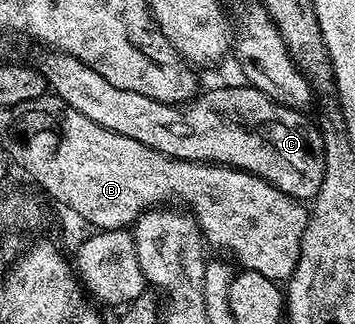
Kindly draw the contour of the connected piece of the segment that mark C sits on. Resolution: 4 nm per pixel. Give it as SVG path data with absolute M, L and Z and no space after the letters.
M45 53L39 64L39 70L50 85L52 94L57 95L67 105L71 105L71 109L75 109L79 113L83 113L83 117L88 117L90 121L95 121L95 125L103 125L103 129L111 129L111 133L119 133L123 137L131 137L131 141L139 141L143 145L147 145L151 149L155 149L159 153L163 153L172 159L191 159L199 161L203 155L221 155L222 159L233 159L233 167L238 163L249 163L249 167L257 167L257 147L261 147L261 151L265 151L265 179L269 180L273 186L281 183L279 190L282 187L289 187L289 192L297 191L294 199L298 201L312 200L316 187L320 185L321 178L325 172L323 166L323 152L325 143L321 140L321 132L318 131L318 124L308 114L296 111L290 107L284 107L281 103L276 103L271 97L267 97L267 93L263 93L259 89L248 85L240 85L241 87L213 87L210 91L202 90L200 94L189 100L184 105L176 103L164 103L163 101L155 101L151 97L143 97L143 93L131 93L131 89L118 89L116 85L111 85L111 81L107 81L107 77L99 77L99 73L95 73L95 69L89 68L83 62L77 60L73 56L64 55L62 53Z

